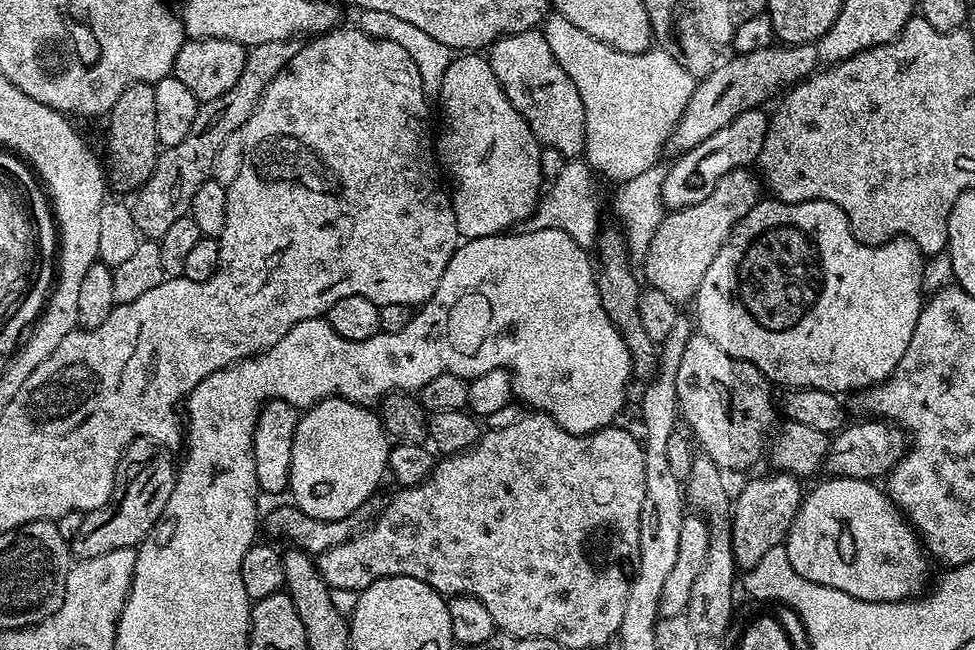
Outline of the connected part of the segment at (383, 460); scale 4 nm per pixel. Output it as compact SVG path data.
M340 396L329 400L319 400L301 415L292 447L290 462L290 496L293 496L295 507L301 512L310 514L319 520L341 520L358 506L362 506L371 496L377 495L380 479L388 472L388 449L390 437L380 424L380 417L371 407L363 403L355 404Z

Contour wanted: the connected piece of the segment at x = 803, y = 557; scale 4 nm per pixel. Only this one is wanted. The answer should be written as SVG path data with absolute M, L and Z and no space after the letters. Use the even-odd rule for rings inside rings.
M834 476L824 478L824 481L813 490L812 493L805 495L800 502L800 509L792 519L792 525L788 535L784 538L784 549L790 558L790 566L802 574L802 578L810 578L810 582L818 582L822 586L834 586L834 590L846 590L854 598L862 598L868 602L894 602L895 600L906 600L915 597L917 593L925 587L924 575L928 572L929 557L924 551L924 545L920 542L915 528L904 518L903 512L899 511L892 499L888 497L887 491L883 487L879 488L879 483L871 480L859 480L858 478L846 478L845 476Z

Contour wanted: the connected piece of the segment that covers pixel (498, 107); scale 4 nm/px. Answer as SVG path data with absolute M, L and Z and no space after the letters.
M460 54L457 55L455 58L452 59L450 62L450 66L446 66L446 74L442 77L442 86L440 87L440 91L438 93L438 101L440 100L440 108L442 111L444 111L444 125L441 126L440 132L438 128L438 135L435 137L434 140L434 148L435 151L438 153L438 160L439 163L442 165L443 171L444 168L446 171L448 171L448 176L450 179L453 180L454 183L456 183L456 189L451 189L450 195L452 198L452 209L454 210L454 222L458 222L458 230L460 231L461 237L465 241L472 240L472 239L478 239L478 238L486 238L487 236L498 236L501 235L505 230L512 230L517 227L516 224L519 222L519 220L527 221L529 217L533 215L534 212L537 210L537 205L540 204L542 199L542 189L540 190L540 183L545 183L546 177L542 174L542 170L540 169L540 149L542 145L534 138L534 134L530 130L530 126L528 123L525 122L525 120L522 118L522 114L518 114L518 110L514 110L514 106L510 102L510 98L506 98L506 94L502 90L502 86L498 82L498 78L494 74L494 70L490 66L490 62L487 58L485 58L483 55L480 54Z

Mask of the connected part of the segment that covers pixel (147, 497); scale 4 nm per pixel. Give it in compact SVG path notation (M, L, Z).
M135 440L116 468L116 481L108 504L85 515L78 534L70 541L70 551L76 560L98 558L98 554L110 554L110 550L136 548L150 534L158 522L170 494L174 490L177 461L172 461L173 453L152 440Z

